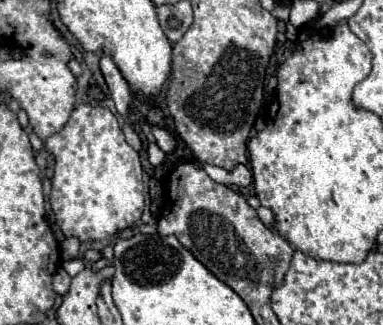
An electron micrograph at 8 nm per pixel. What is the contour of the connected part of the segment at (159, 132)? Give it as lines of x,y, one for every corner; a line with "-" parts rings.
150,126
150,128
152,128
152,132
154,132
154,136
156,136
158,146
164,150
164,154
170,154
170,144
174,144
174,146
172,146
172,152
176,150
176,138
172,136
170,130
166,130
166,128
162,128
162,126

